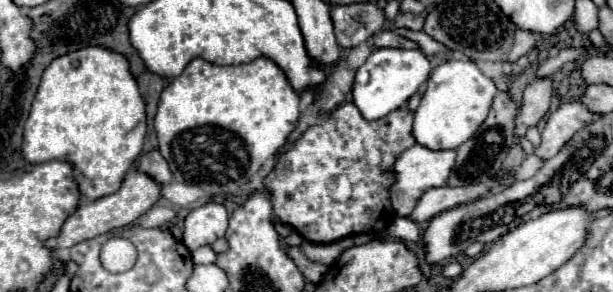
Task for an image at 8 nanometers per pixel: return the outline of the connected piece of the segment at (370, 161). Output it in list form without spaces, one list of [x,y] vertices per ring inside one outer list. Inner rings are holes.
[[[342,104],[338,110],[334,110],[328,116],[328,120],[308,128],[290,152],[282,152],[278,156],[274,170],[264,178],[264,190],[268,190],[272,198],[276,218],[280,222],[288,222],[306,240],[318,242],[318,244],[336,242],[352,234],[368,234],[368,232],[376,234],[386,230],[392,224],[396,214],[390,206],[390,194],[388,194],[388,186],[394,182],[394,178],[384,174],[384,170],[392,166],[398,154],[402,154],[404,150],[416,144],[410,132],[412,132],[412,112],[406,108],[394,110],[380,120],[368,122],[362,118],[362,114],[354,104]],[[338,174],[348,176],[348,180],[352,182],[352,198],[348,202],[336,202],[328,194],[328,186],[326,186],[328,178]]]

